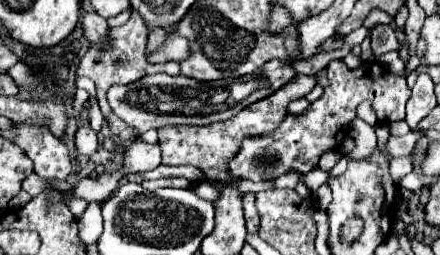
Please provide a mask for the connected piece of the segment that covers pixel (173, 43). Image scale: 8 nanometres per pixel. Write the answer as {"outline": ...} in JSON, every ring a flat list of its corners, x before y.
{"outline":[[171,36,167,40,167,46,163,50,159,50,157,54,153,56,147,56,147,60,151,64,157,64,157,62,169,62,169,60,183,60,187,58,189,54,189,46,187,46,187,40,185,38,179,38,179,36]]}

